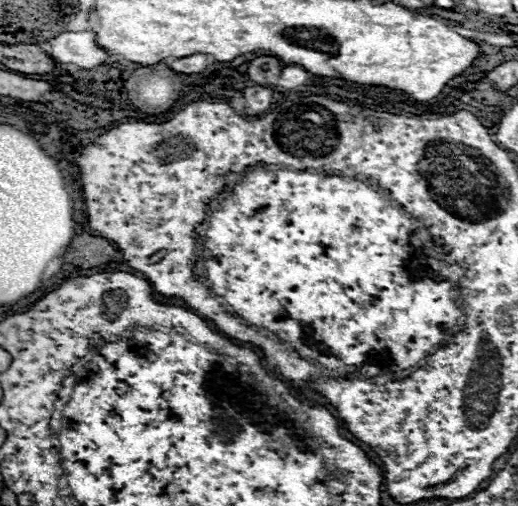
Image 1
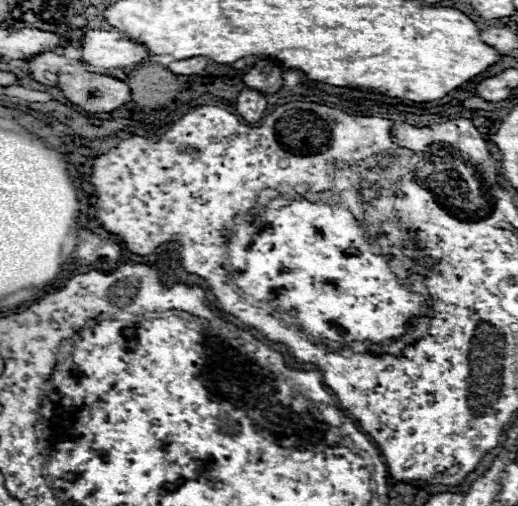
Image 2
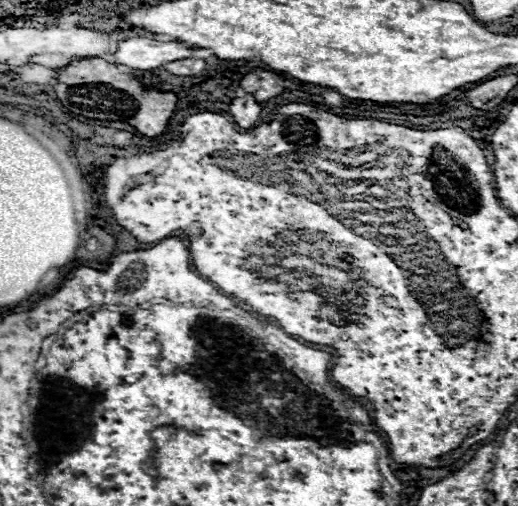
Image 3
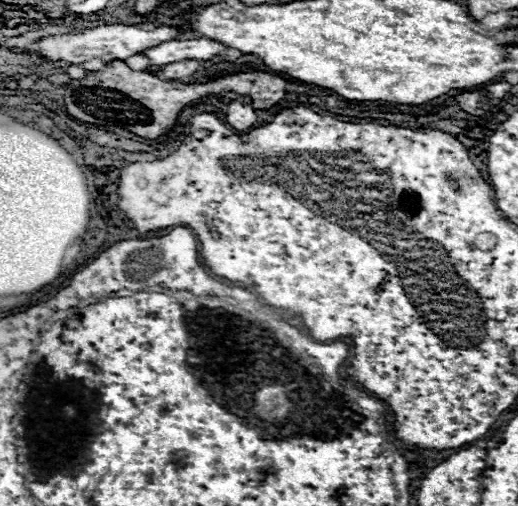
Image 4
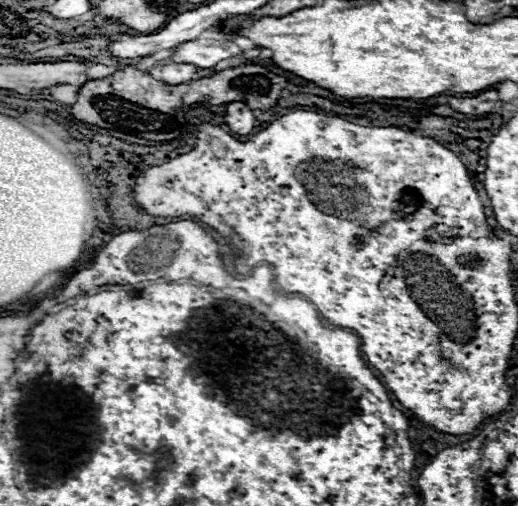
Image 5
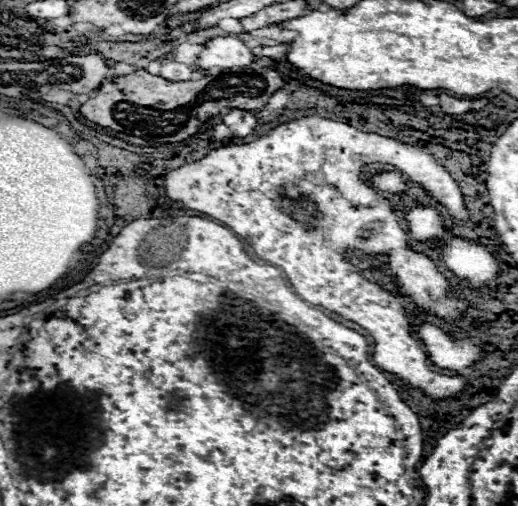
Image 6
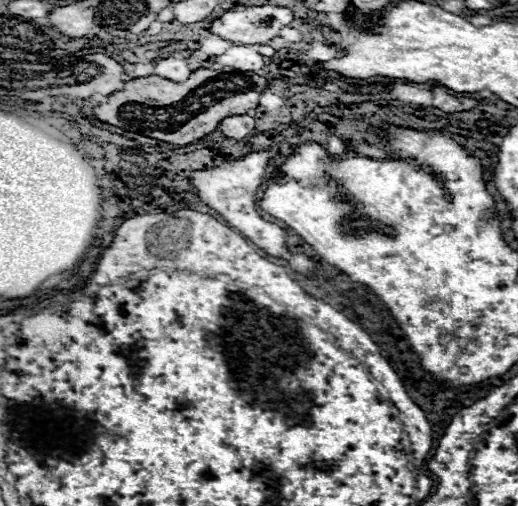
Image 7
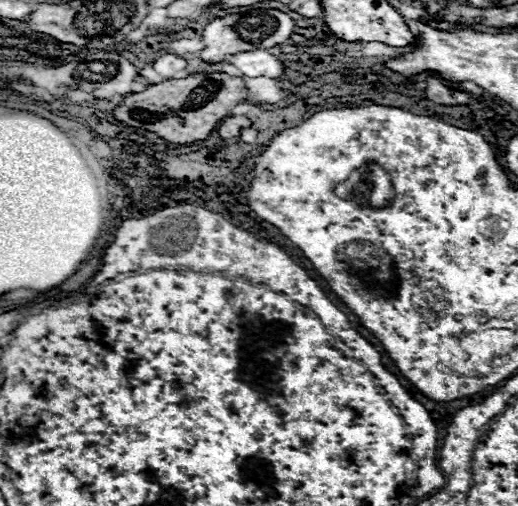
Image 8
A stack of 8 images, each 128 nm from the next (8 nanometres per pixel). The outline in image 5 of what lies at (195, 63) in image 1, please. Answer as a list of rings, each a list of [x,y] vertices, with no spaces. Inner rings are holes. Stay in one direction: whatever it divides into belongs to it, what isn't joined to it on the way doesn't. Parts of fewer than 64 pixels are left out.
[[[166,64],[162,66],[162,80],[168,84],[182,84],[192,80],[192,74],[198,68],[194,68],[194,64]]]

